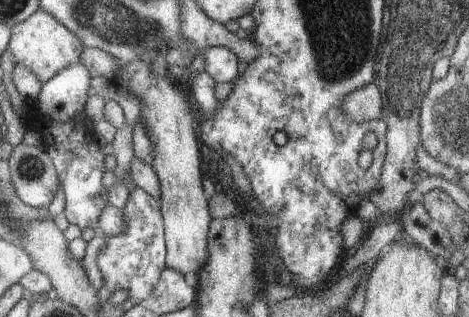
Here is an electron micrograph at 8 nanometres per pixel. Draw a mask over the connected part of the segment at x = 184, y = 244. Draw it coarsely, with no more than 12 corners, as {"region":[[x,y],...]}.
{"region":[[120,62],[151,142],[167,267],[197,274],[212,218],[191,113],[169,74]]}

